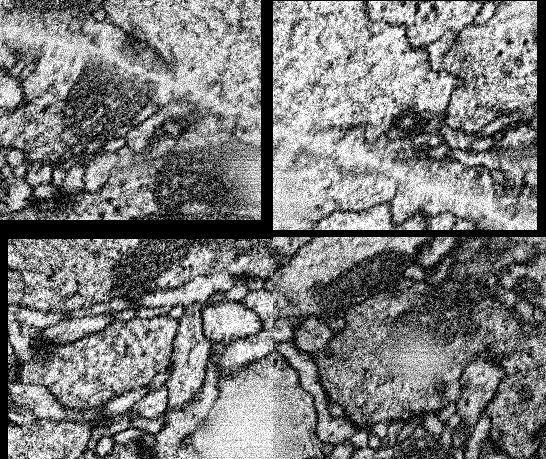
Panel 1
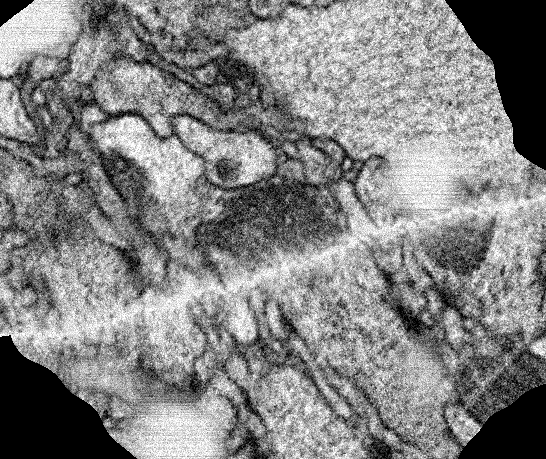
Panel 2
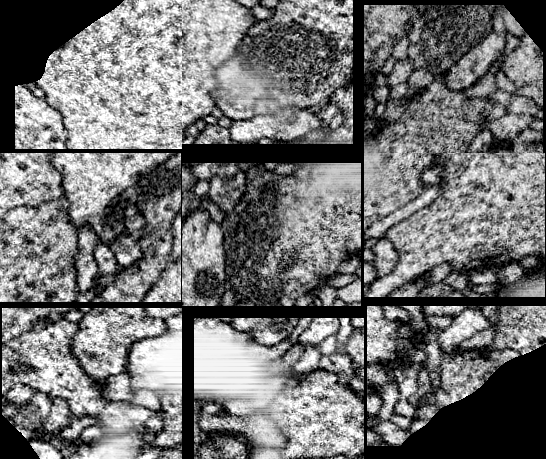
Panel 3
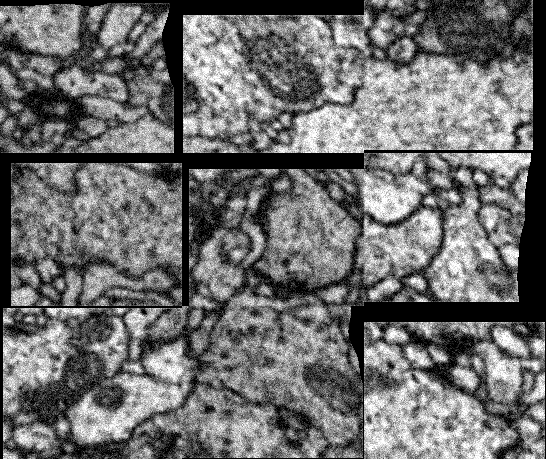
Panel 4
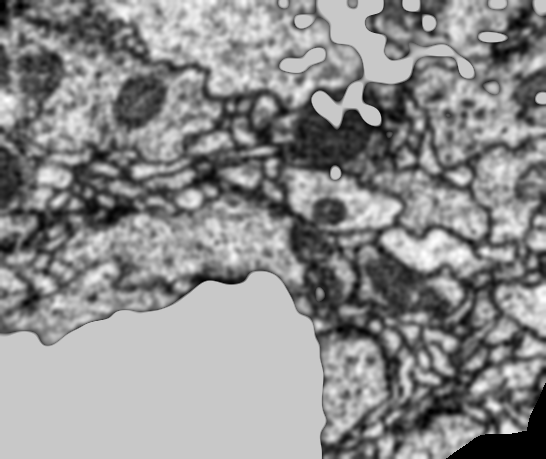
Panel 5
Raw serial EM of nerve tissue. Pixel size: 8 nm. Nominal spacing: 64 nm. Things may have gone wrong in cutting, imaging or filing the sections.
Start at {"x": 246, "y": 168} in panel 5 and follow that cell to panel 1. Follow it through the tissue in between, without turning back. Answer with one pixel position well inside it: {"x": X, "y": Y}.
{"x": 285, "y": 154}

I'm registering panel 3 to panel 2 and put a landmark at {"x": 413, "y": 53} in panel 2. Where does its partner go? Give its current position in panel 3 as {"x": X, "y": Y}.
{"x": 119, "y": 62}

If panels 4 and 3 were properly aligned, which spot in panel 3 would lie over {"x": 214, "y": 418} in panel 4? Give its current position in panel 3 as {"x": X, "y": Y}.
{"x": 24, "y": 176}

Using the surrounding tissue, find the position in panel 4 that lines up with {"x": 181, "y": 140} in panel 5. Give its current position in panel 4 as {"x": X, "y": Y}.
{"x": 332, "y": 38}

